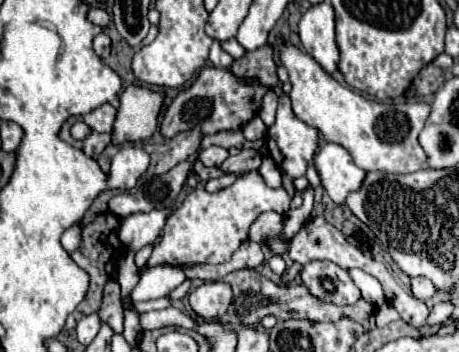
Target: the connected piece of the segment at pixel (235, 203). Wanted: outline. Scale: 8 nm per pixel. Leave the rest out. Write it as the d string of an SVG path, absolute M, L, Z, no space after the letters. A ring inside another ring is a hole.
M249 171L241 175L233 185L217 191L207 193L203 187L195 187L181 207L177 207L165 223L165 231L161 241L153 247L153 255L149 259L149 267L153 265L195 265L195 263L211 263L211 261L225 261L231 259L233 251L239 247L243 239L247 239L249 225L259 217L259 213L285 207L289 209L291 197L285 189L269 189L259 171ZM245 191L245 201L235 193Z

